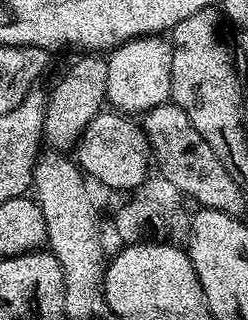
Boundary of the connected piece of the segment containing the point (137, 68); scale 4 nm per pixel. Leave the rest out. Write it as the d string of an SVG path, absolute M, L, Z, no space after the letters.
M165 36L138 37L109 50L107 63L106 101L123 115L144 115L170 101L172 75L171 42Z

